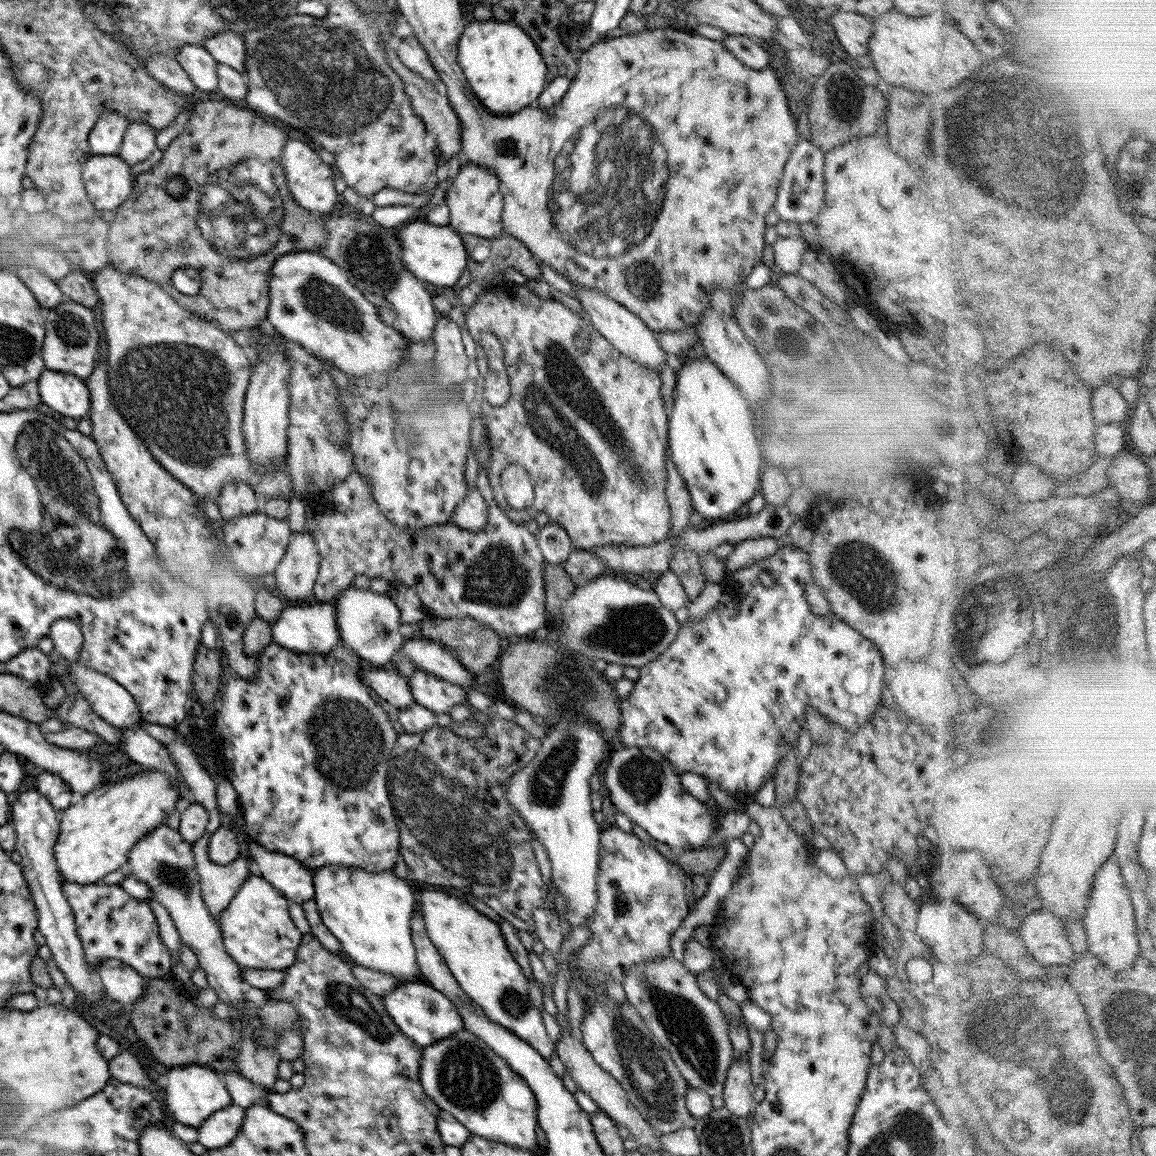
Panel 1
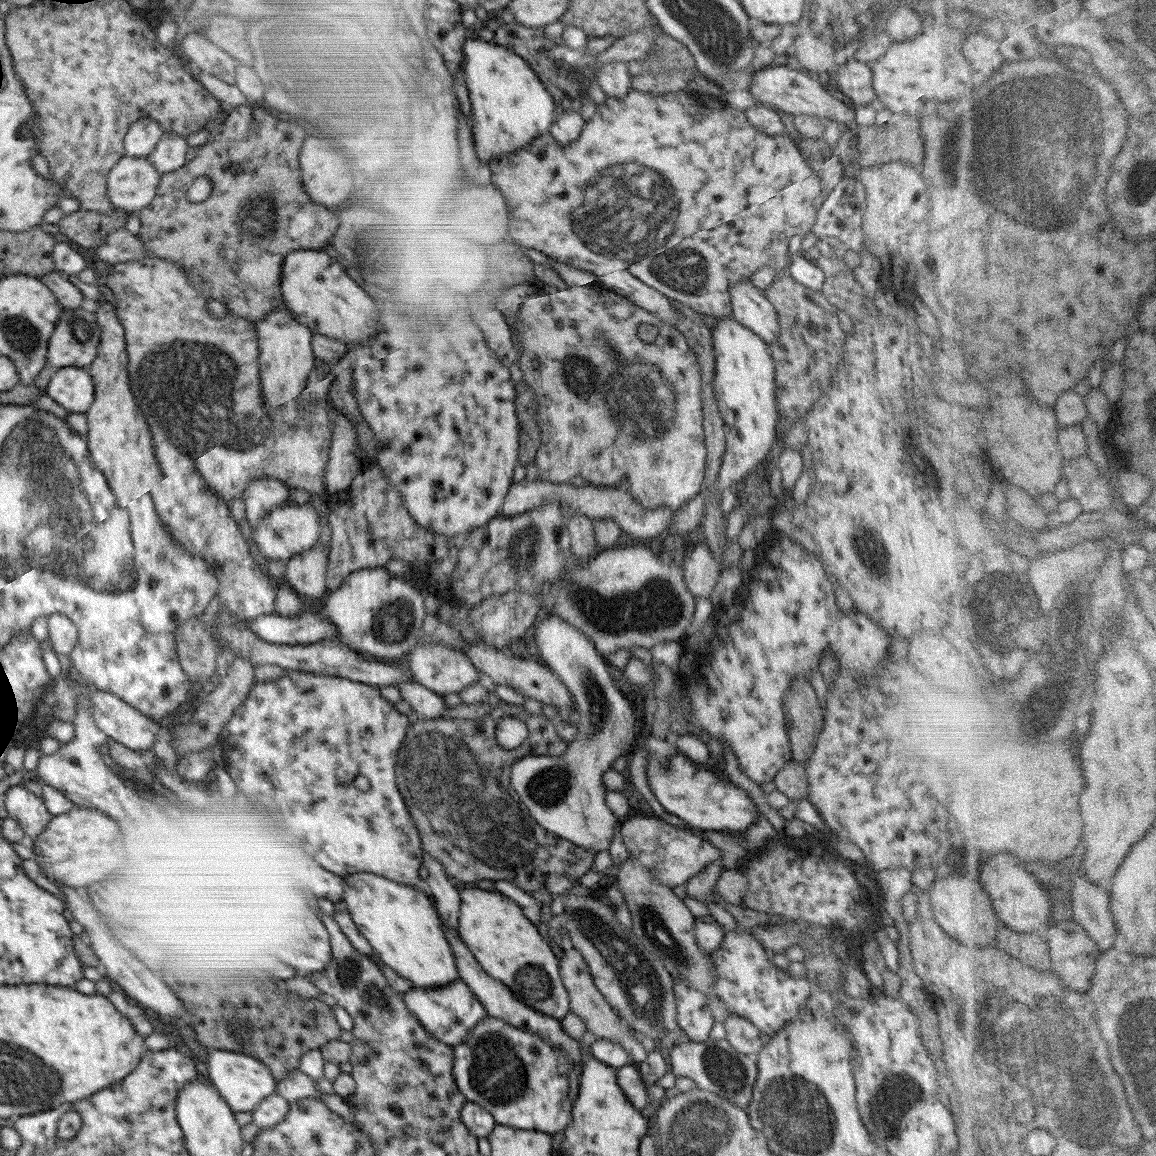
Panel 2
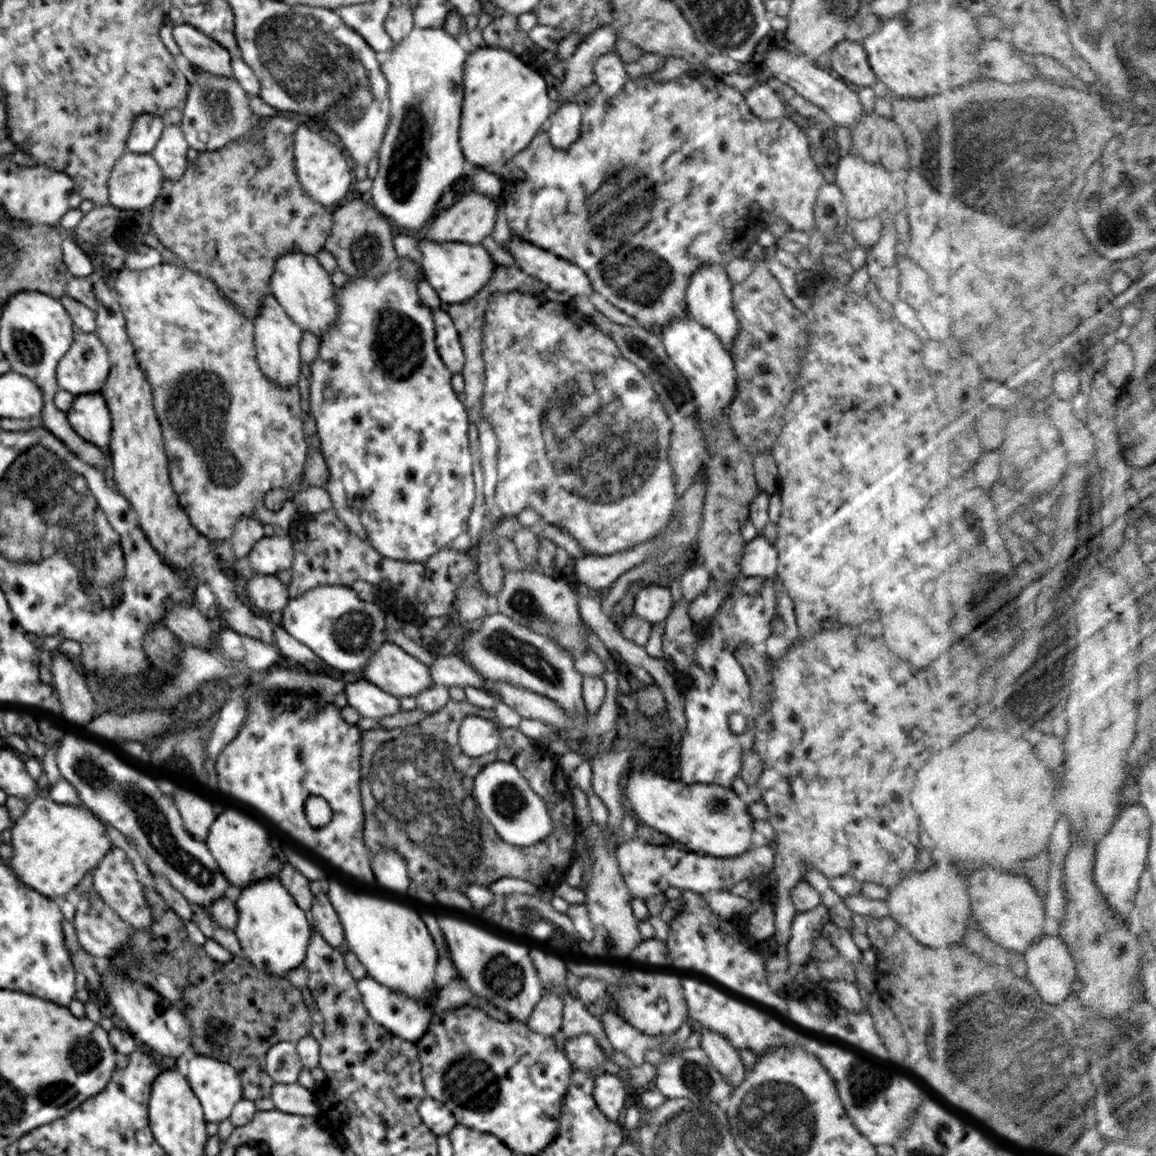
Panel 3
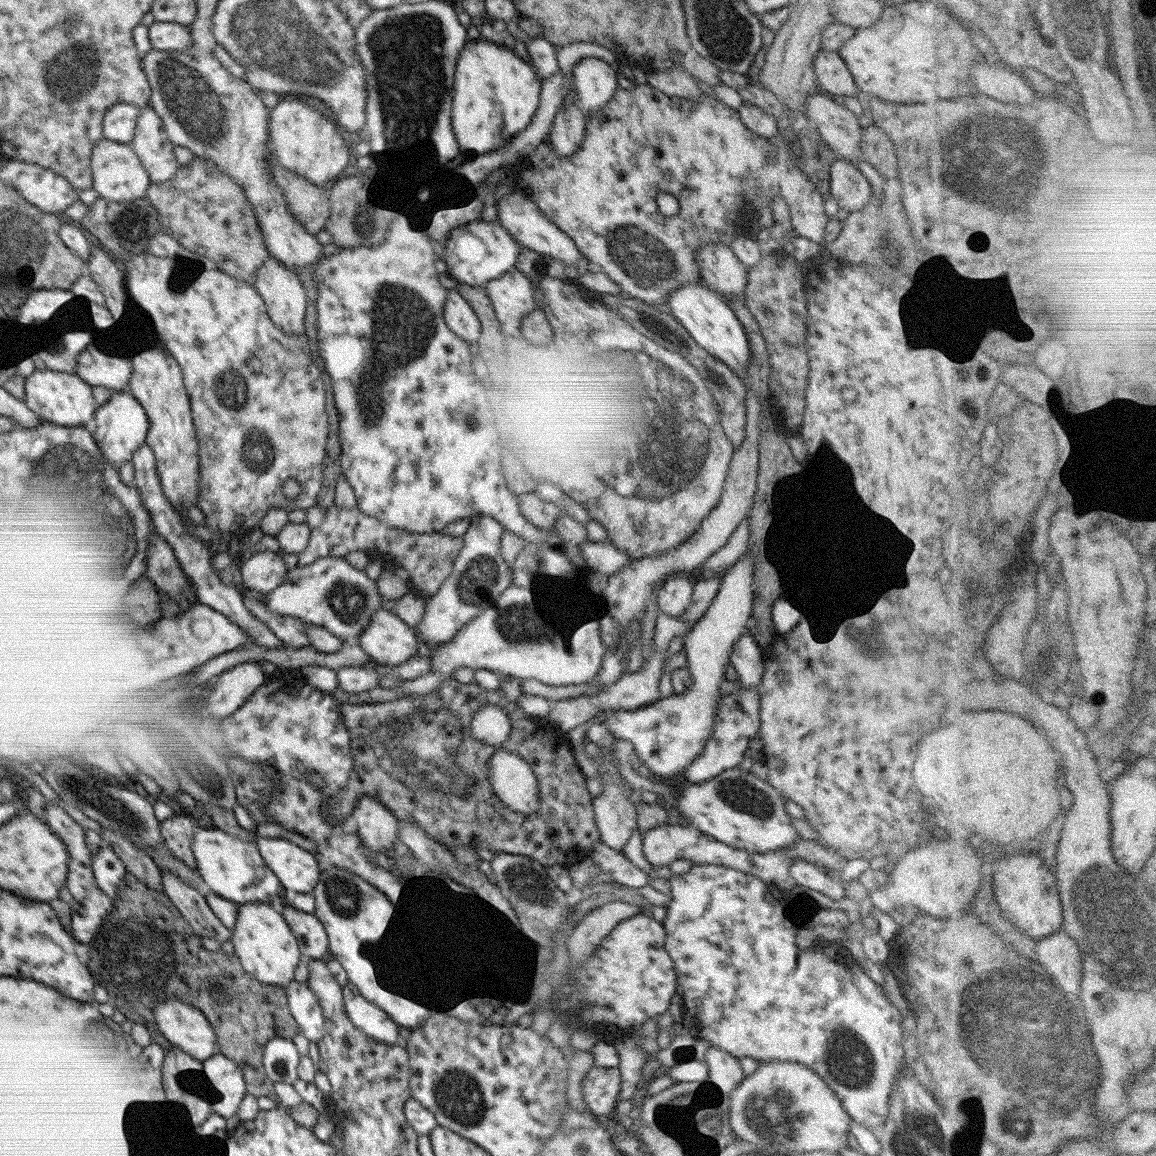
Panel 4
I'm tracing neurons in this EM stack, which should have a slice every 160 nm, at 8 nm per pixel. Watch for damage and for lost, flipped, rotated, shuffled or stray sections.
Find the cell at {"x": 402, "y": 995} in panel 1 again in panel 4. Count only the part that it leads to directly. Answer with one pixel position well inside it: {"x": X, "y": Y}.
{"x": 369, "y": 1019}

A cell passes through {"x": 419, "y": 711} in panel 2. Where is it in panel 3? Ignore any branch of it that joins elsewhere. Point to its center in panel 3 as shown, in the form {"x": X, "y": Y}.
{"x": 364, "y": 698}

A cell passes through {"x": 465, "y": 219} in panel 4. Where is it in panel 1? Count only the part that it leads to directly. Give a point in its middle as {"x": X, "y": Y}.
{"x": 475, "y": 200}

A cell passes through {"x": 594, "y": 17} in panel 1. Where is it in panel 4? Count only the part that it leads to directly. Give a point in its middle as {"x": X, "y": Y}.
{"x": 595, "y": 80}

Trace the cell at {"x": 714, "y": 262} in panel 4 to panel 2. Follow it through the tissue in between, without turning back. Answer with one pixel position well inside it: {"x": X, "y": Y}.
{"x": 752, "y": 309}

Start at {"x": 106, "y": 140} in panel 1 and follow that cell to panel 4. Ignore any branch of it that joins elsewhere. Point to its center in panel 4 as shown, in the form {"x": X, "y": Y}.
{"x": 119, "y": 124}

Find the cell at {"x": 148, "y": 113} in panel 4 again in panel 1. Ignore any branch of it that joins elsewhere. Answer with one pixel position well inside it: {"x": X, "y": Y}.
{"x": 140, "y": 143}

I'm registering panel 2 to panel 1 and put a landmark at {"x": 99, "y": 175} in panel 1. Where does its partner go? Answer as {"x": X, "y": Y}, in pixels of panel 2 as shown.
{"x": 124, "y": 181}

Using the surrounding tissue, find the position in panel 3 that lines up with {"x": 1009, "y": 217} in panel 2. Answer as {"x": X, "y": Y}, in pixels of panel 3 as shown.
{"x": 998, "y": 222}

